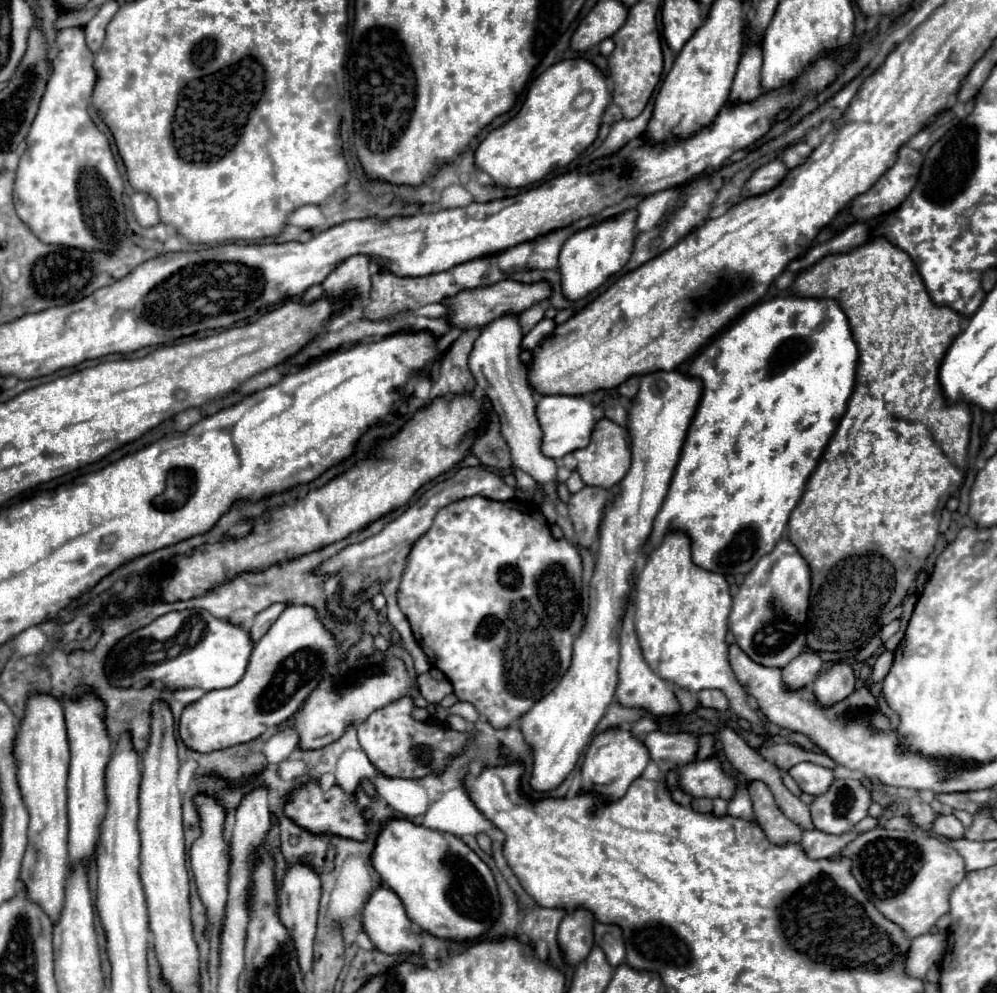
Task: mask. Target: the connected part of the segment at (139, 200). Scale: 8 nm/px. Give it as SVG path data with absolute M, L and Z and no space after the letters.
M133 193L131 195L131 209L141 227L153 227L159 223L157 201L147 193Z

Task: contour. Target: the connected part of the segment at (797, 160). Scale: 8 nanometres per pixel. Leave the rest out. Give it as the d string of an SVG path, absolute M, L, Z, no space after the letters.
M807 143L791 145L791 147L787 147L785 153L783 153L783 163L785 163L789 169L793 169L793 167L801 165L801 161L805 161L805 157L809 157L811 151L813 151L813 149L811 149Z

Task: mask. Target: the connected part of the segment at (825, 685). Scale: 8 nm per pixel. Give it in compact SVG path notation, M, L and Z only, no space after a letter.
M835 663L827 671L821 671L813 683L813 693L821 705L835 705L855 691L855 671L849 663Z

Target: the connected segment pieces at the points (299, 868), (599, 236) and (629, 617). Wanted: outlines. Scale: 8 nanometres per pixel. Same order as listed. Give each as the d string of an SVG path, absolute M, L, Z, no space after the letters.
M295 863L287 869L281 889L279 889L279 913L281 921L289 925L289 933L293 933L293 939L297 941L297 955L301 957L301 969L309 971L313 963L313 941L317 931L317 909L321 899L321 879L319 875L305 863Z
M627 209L619 213L613 219L607 219L599 225L585 227L577 233L573 233L559 255L559 271L561 271L561 283L563 283L563 295L571 301L583 299L597 287L601 287L611 275L621 271L625 263L631 257L633 245L635 245L635 223L637 223L637 209Z
M633 607L627 609L625 619L623 619L623 631L621 631L621 661L619 661L619 685L615 691L615 699L623 705L623 707L643 707L647 711L651 711L655 717L661 715L669 715L669 713L677 713L679 711L679 703L673 695L673 691L669 689L669 685L651 671L651 667L645 663L643 655L641 655L641 647L637 643L637 635L635 635L635 627L633 627Z

